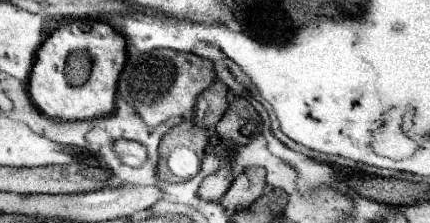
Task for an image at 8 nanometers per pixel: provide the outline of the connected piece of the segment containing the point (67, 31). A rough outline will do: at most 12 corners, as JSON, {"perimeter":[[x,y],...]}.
{"perimeter":[[65,21],[37,51],[29,95],[55,119],[113,111],[127,39]]}

